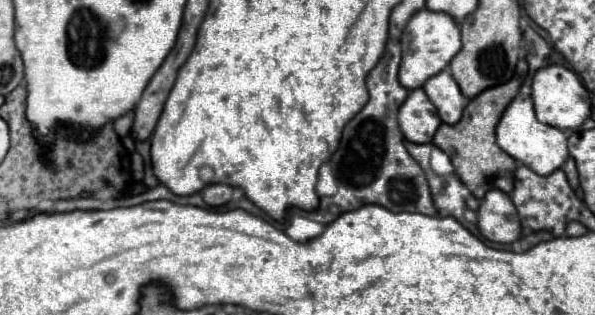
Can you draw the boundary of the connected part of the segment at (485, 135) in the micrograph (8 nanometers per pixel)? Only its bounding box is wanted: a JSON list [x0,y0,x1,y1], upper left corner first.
[433,74,521,200]

